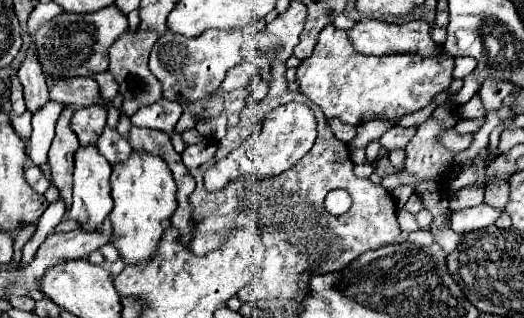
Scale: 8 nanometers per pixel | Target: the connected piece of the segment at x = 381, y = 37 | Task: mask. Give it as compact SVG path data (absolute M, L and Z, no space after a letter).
M360 20L354 28L348 28L348 40L352 42L354 50L364 56L384 56L384 54L398 54L398 52L418 52L422 56L438 54L442 48L438 48L430 38L430 24L424 20L414 20L408 24L386 24L378 20Z

